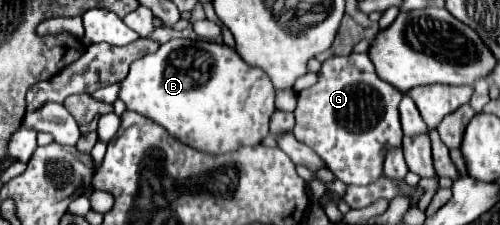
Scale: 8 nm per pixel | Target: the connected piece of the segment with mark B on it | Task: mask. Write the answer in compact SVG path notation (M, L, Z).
M170 39L156 53L134 61L126 79L120 81L118 93L118 99L124 101L126 109L162 125L174 139L198 151L212 153L214 157L238 151L240 147L260 145L268 135L268 121L276 111L274 97L276 89L262 69L250 67L232 47L224 43L200 39Z

